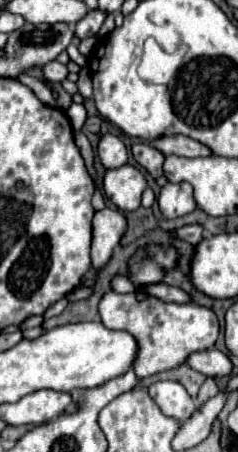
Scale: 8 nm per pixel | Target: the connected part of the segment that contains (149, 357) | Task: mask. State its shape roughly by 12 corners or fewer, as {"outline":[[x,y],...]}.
{"outline":[[107,292],[107,328],[137,338],[139,380],[213,348],[217,316],[199,304]]}

